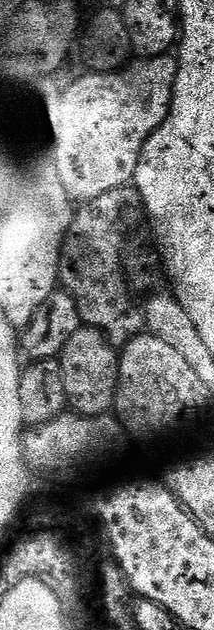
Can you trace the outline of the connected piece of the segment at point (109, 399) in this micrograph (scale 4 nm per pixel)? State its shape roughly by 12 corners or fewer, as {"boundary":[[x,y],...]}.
{"boundary":[[78,329],[60,360],[69,404],[115,408],[120,353],[101,329]]}

